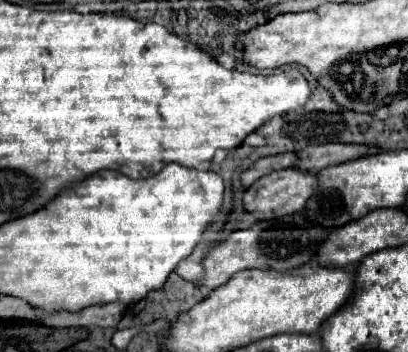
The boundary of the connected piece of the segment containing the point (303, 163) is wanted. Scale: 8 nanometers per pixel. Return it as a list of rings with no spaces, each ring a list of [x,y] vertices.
[[[324,143],[318,147],[306,147],[298,153],[300,161],[296,167],[302,167],[304,171],[320,171],[330,165],[348,163],[354,159],[360,159],[364,155],[380,153],[380,147],[368,147],[368,145],[352,145],[352,143]]]

